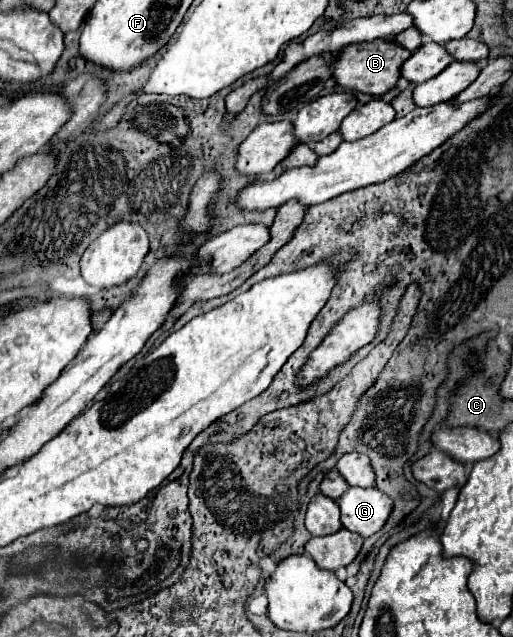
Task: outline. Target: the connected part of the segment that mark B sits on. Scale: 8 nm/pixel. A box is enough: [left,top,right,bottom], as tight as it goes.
[334,40,412,96]

